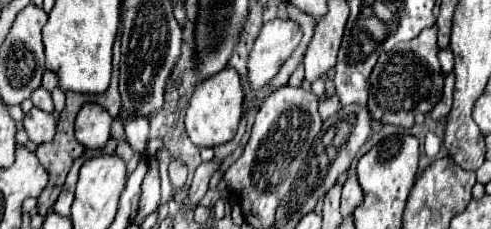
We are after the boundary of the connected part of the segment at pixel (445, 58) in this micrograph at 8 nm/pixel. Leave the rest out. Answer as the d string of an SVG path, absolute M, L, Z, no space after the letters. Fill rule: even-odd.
M440 49L438 51L438 59L440 59L440 65L442 65L442 73L448 75L452 69L454 69L454 55L452 55L452 49Z

